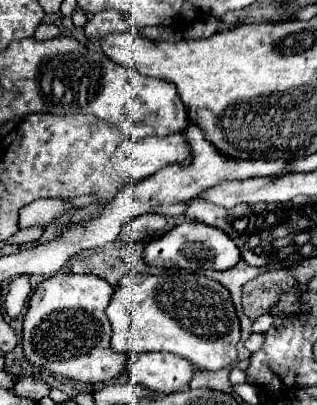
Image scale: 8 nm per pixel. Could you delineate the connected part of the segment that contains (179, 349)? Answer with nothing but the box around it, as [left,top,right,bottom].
[107,272,241,372]

